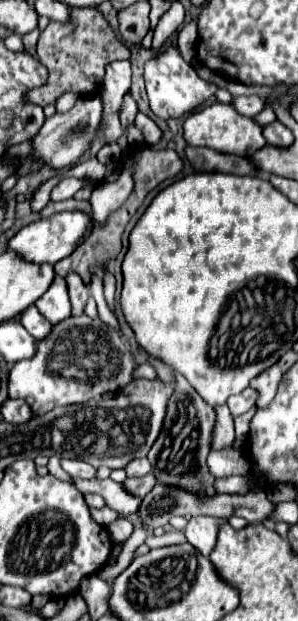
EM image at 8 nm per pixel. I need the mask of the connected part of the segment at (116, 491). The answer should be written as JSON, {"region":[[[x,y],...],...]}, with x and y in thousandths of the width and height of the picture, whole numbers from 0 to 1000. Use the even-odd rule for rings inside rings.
{"region":[[[248,770],[248,783],[268,789],[268,792],[322,792],[336,795],[356,812],[396,824],[396,834],[423,834],[430,828],[456,824],[463,821],[463,812],[477,808],[470,802],[430,795],[409,779],[389,779],[383,773],[356,770],[356,773],[255,773]]]}

